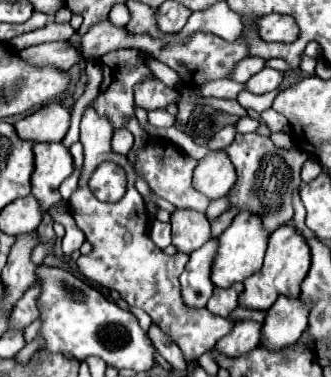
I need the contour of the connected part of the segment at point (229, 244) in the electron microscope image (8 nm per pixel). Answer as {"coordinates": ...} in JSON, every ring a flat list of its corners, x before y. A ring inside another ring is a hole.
{"coordinates":[[239,212,231,226,219,236,219,250,217,250,217,258,213,264,213,272,211,272,211,280,215,286,231,286,235,282,243,282,245,278,253,276,261,264,263,264,263,254,267,248,267,230,261,224,261,218,257,214,251,212]]}

